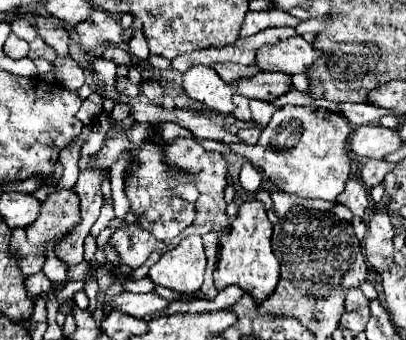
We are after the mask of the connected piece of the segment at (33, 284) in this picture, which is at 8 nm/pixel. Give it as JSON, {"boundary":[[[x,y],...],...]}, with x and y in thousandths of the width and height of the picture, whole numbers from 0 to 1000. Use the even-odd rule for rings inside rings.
{"boundary":[[[96,800],[96,806],[81,806],[76,818],[62,818],[62,841],[67,841],[67,865],[86,882],[91,865],[106,865],[126,847],[126,829],[106,800]]]}

